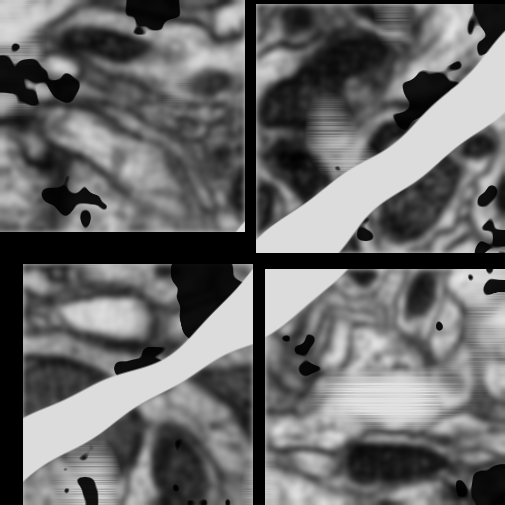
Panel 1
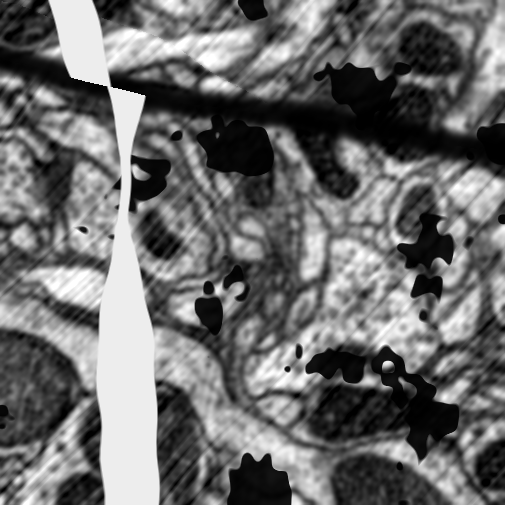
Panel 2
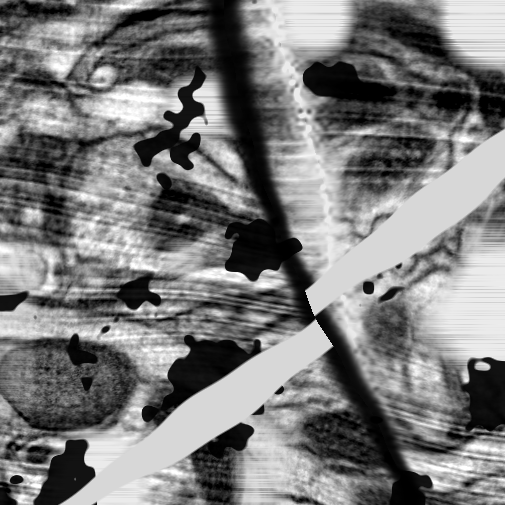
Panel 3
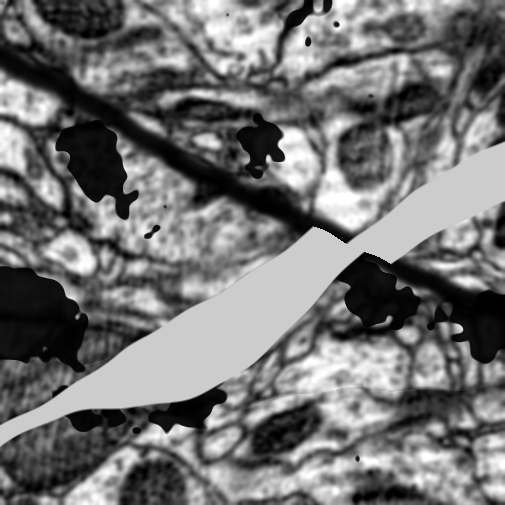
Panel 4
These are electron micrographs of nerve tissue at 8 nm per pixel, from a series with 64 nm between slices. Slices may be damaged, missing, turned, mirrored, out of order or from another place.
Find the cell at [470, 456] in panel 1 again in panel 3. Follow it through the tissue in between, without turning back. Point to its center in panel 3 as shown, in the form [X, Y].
[494, 484]

